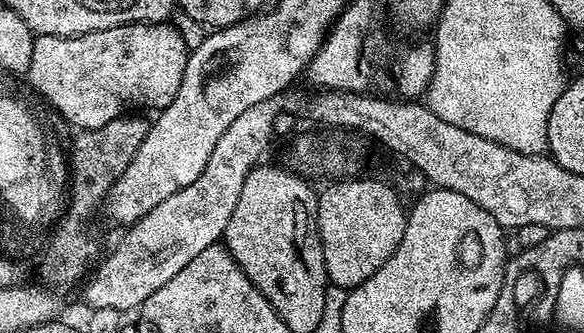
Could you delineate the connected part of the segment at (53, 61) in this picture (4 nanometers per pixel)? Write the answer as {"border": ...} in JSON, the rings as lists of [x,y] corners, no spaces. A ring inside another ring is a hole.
{"border":[[[170,21],[130,22],[72,38],[38,35],[33,44],[33,60],[26,72],[26,77],[31,78],[30,89],[58,110],[68,127],[76,131],[97,129],[114,118],[122,117],[130,111],[127,109],[135,106],[149,106],[153,112],[161,111],[175,99],[177,88],[181,88],[181,76],[185,76],[189,53],[189,42],[187,46],[182,32],[171,25]]]}

